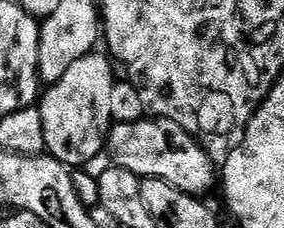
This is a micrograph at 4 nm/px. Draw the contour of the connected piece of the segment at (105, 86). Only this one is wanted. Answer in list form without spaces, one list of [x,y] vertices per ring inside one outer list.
[[[91,52],[78,59],[63,79],[44,90],[39,101],[43,115],[43,139],[48,156],[59,163],[84,167],[106,148],[109,130],[114,124],[111,115],[111,91],[115,84],[112,64],[114,62],[104,52]]]

